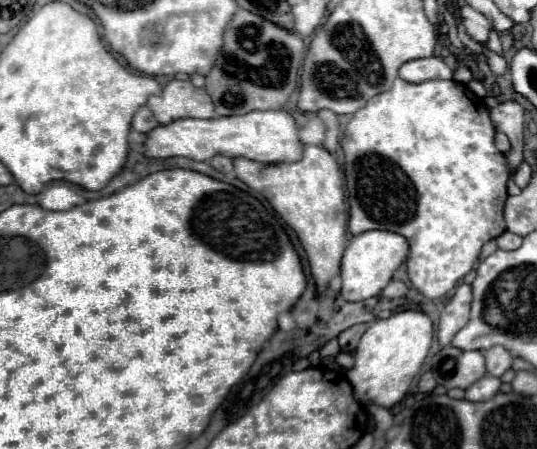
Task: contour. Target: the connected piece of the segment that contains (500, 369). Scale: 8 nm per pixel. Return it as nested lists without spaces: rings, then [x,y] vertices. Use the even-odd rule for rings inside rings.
[[[502,345],[486,349],[484,359],[486,359],[486,371],[494,377],[502,377],[502,373],[512,367],[512,355]]]

